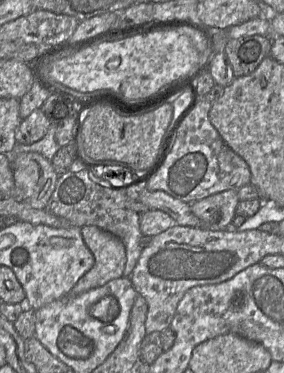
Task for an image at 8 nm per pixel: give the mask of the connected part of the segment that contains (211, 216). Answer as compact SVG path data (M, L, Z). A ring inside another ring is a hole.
M230 189L210 195L202 200L191 204L191 210L203 223L203 228L213 231L224 231L231 228L232 221L236 216L236 208L239 203L238 190Z

